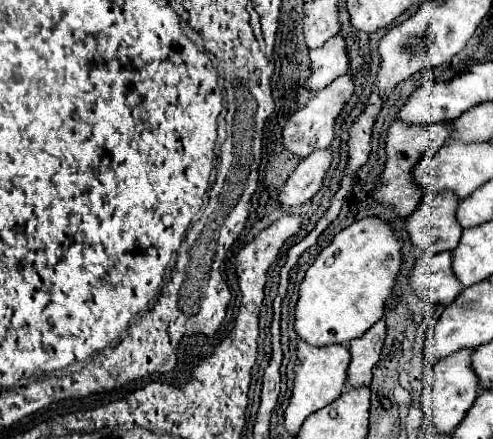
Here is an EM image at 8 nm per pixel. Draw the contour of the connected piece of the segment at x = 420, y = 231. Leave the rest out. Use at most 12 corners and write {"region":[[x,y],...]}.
{"region":[[451,195],[423,197],[403,225],[429,255],[455,249]]}

